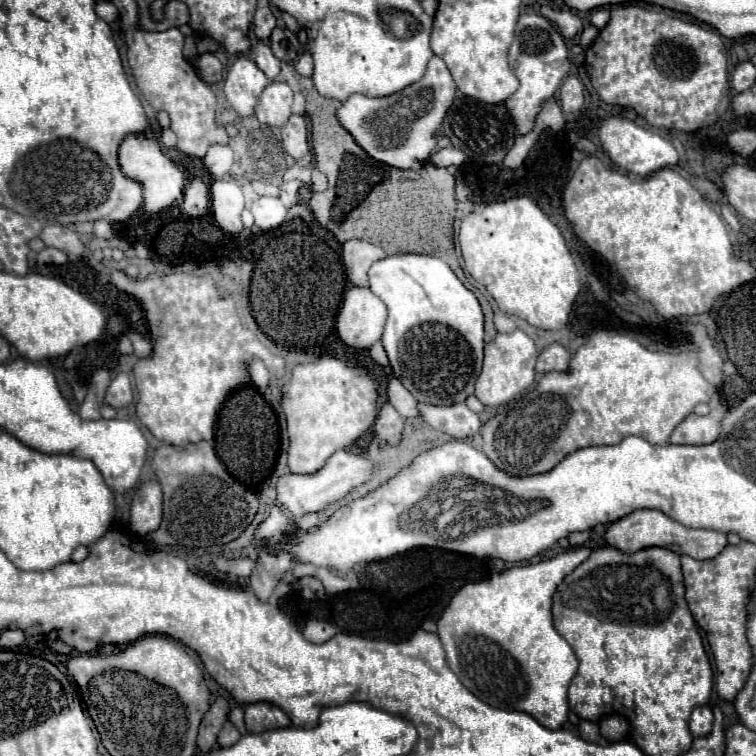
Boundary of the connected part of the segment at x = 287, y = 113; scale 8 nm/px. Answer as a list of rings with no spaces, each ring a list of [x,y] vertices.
[[[273,81],[265,87],[255,115],[263,125],[283,127],[283,123],[287,123],[287,119],[291,117],[291,105],[293,105],[291,87],[287,83]]]

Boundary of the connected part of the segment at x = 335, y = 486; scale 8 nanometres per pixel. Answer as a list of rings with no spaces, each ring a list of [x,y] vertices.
[[[337,451],[335,455],[331,455],[331,459],[323,467],[323,471],[317,471],[315,475],[293,475],[293,473],[283,475],[277,483],[279,503],[295,519],[299,519],[303,513],[321,511],[327,505],[345,499],[353,489],[367,483],[371,479],[371,475],[373,475],[373,461],[365,459],[363,455],[355,455],[351,451]]]

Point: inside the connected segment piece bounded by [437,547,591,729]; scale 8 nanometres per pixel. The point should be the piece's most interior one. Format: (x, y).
(498, 633)

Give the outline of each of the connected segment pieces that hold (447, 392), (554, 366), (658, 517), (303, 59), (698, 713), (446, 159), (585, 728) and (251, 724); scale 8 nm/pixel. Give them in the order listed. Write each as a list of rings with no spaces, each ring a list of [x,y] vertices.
[[[411,253],[373,263],[369,289],[389,309],[381,341],[389,355],[393,375],[403,387],[421,403],[465,403],[475,391],[485,347],[483,311],[475,293],[457,279],[443,259]]]
[[[551,343],[547,345],[537,359],[537,373],[547,373],[547,371],[567,371],[567,363],[569,363],[571,355],[569,351],[559,345],[559,343]]]
[[[639,509],[633,511],[631,515],[625,515],[623,519],[611,523],[603,535],[605,543],[613,549],[619,549],[621,553],[635,553],[647,547],[667,547],[673,549],[679,555],[689,555],[693,559],[713,559],[719,555],[719,551],[727,545],[727,537],[721,531],[711,531],[711,529],[689,529],[683,527],[681,523],[673,521],[671,517],[663,515],[661,511],[655,509]]]
[[[303,53],[299,57],[299,61],[295,63],[295,71],[299,75],[303,75],[303,77],[311,77],[311,73],[313,73],[313,59],[311,59],[309,53]]]
[[[703,705],[703,707],[697,707],[697,709],[691,713],[689,729],[691,729],[693,737],[705,737],[705,735],[709,735],[709,733],[711,733],[711,725],[713,725],[711,707]]]
[[[441,149],[431,155],[431,163],[437,167],[449,167],[449,165],[463,165],[467,161],[465,153],[459,149]]]
[[[581,721],[581,725],[579,725],[579,735],[581,735],[585,741],[589,741],[589,743],[601,743],[601,741],[603,741],[603,737],[601,737],[601,733],[599,733],[599,727],[597,727],[597,723],[593,723],[593,721]]]
[[[251,703],[245,709],[245,725],[249,733],[263,733],[269,729],[289,727],[289,717],[271,703]]]

